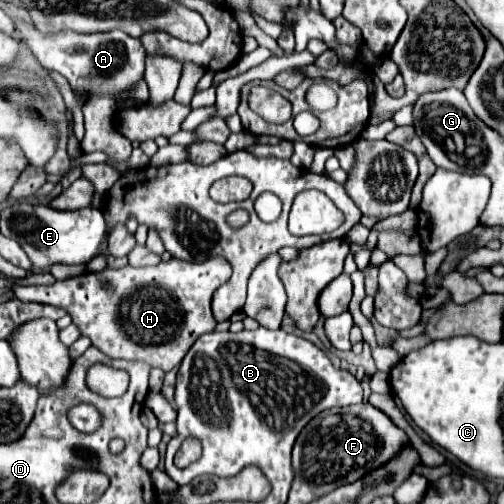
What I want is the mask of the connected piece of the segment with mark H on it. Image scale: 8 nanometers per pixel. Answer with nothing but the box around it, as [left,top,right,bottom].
[15,258,231,372]

